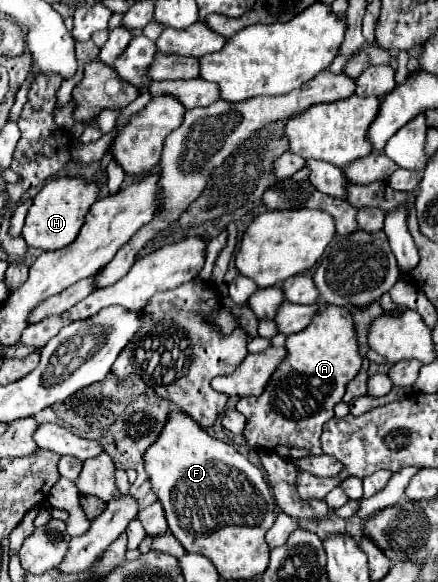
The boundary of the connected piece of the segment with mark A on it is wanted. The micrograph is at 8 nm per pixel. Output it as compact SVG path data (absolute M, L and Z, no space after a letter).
M321 304L311 324L287 336L287 356L273 372L261 396L245 396L237 400L237 410L247 418L243 438L251 448L267 448L285 460L297 460L311 454L323 454L319 436L323 424L335 414L333 408L343 400L347 382L361 368L361 354L353 330L349 308Z

